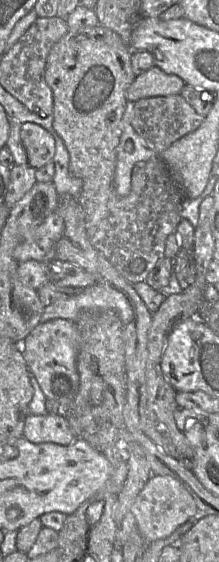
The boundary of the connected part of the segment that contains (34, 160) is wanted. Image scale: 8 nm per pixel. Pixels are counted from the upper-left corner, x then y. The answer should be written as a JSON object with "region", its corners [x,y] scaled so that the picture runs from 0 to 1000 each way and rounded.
{"region":[[[105,219],[91,244],[123,270],[132,295],[174,301],[242,285],[251,249],[205,228],[164,219]]]}

